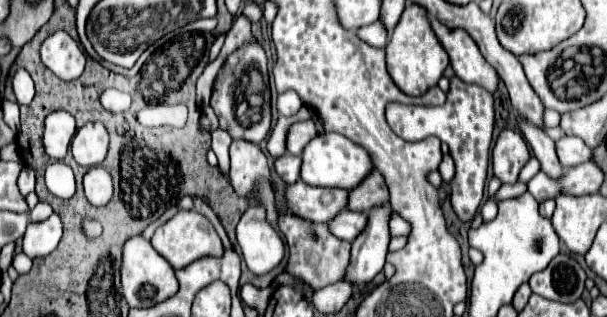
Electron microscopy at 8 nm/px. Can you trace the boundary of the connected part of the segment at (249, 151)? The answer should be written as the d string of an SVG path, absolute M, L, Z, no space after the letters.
M234 140L230 146L230 180L234 184L234 190L240 196L254 192L256 180L260 176L270 178L266 154L258 148L258 144Z

